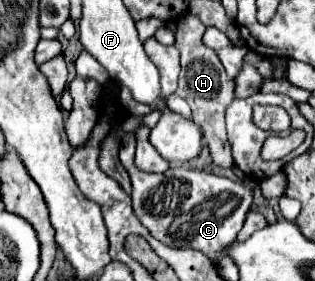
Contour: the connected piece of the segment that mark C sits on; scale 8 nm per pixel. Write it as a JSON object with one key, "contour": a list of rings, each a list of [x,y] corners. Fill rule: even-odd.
{"contour":[[[124,137],[120,161],[132,181],[132,209],[138,221],[162,243],[170,247],[190,247],[202,251],[210,261],[218,261],[236,241],[244,217],[252,205],[252,179],[236,183],[228,177],[186,167],[170,167],[164,173],[144,173],[134,165],[134,137]]]}

